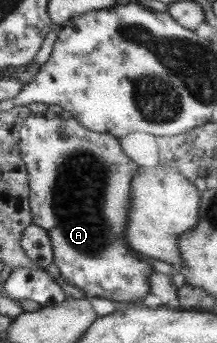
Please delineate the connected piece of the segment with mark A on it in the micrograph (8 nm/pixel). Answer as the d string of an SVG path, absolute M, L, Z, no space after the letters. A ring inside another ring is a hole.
M47 110L33 113L24 122L20 130L20 153L28 167L33 223L48 231L60 275L72 286L81 288L88 298L106 298L112 302L140 300L148 292L148 274L153 270L125 240L126 212L137 164L126 156L120 140L86 128L67 111L56 114Z

